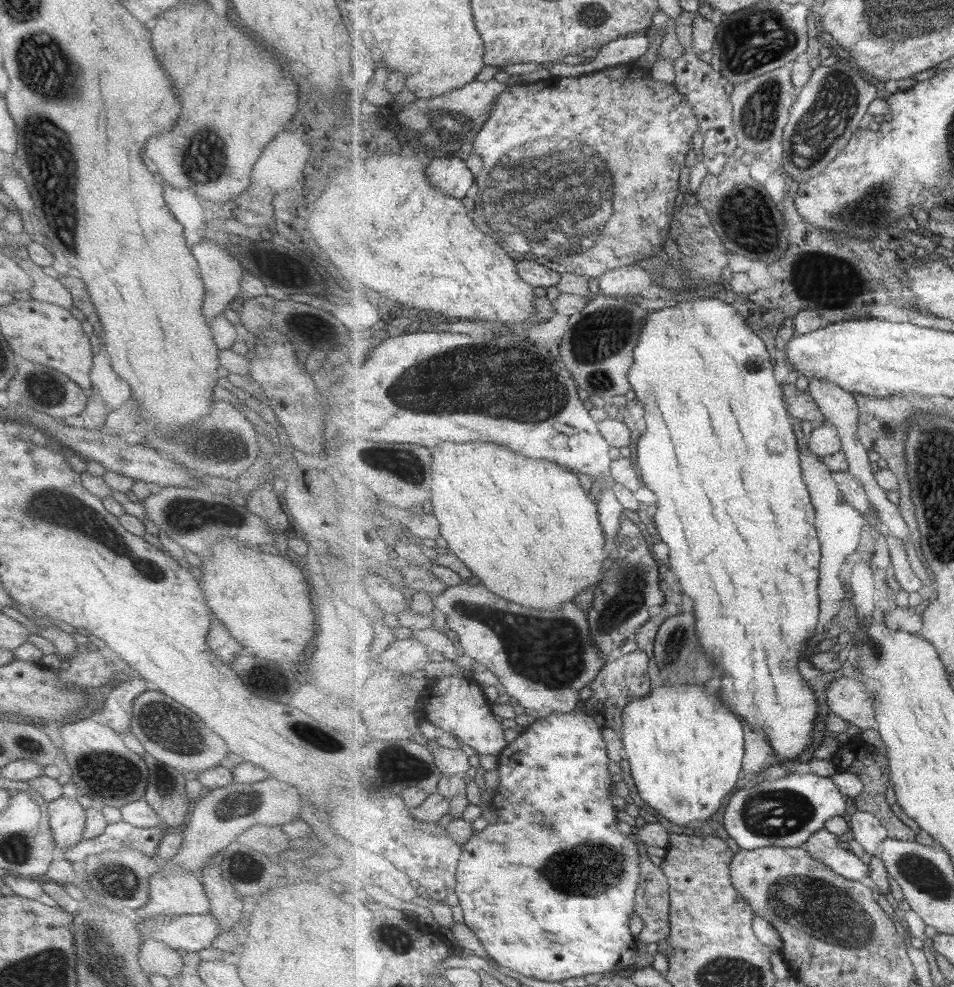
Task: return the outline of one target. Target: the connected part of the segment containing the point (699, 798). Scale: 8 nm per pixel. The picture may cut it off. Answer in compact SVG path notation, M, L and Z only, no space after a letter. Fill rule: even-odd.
M663 685L653 689L645 698L635 699L624 711L621 735L638 796L650 808L679 826L711 822L711 816L719 812L723 800L735 790L742 776L746 729L743 720L722 702L719 692L707 696L701 685Z

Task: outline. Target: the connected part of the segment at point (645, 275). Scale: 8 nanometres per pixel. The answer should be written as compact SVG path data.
M636 264L623 268L607 271L601 277L601 290L607 295L612 294L641 294L649 290L654 284L653 276Z

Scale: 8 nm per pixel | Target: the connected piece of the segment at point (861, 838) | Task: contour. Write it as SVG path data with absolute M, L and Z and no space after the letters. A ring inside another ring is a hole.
M857 810L850 819L850 825L856 842L863 847L867 858L879 855L882 842L889 837L882 821L871 812Z

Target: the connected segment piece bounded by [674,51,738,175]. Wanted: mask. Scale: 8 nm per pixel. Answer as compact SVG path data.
M684 52L674 61L677 71L675 86L679 94L683 94L689 104L694 106L695 114L701 125L700 134L704 139L703 162L711 174L719 175L727 166L726 162L733 157L737 150L738 141L734 133L734 105L731 98L725 92L724 77L719 70L715 70L711 62L703 60L697 53Z

